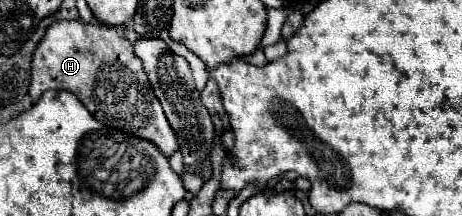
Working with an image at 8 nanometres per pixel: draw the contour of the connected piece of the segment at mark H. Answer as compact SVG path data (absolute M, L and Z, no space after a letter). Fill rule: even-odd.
M79 19L51 25L33 53L29 95L37 101L49 89L75 93L97 121L151 141L165 157L177 151L177 137L171 125L167 125L167 117L159 99L151 93L151 85L147 85L147 73L133 53L133 45L113 27L83 23Z

